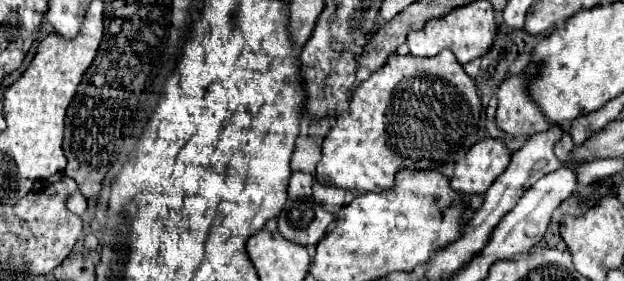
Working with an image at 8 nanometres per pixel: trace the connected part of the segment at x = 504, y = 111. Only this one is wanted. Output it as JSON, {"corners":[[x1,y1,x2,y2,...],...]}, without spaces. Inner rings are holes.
{"corners":[[524,75,510,77,500,85,496,125,512,137,532,137,548,129,548,119,528,99]]}

